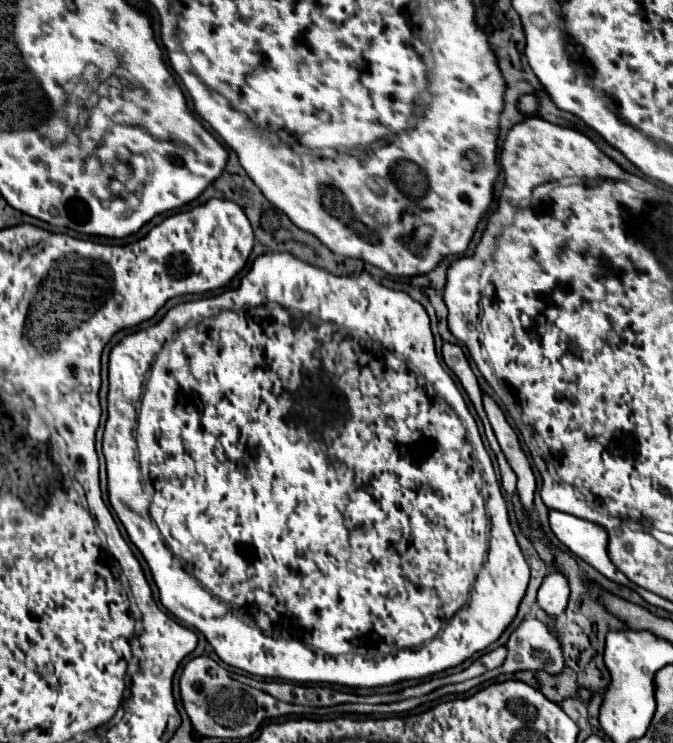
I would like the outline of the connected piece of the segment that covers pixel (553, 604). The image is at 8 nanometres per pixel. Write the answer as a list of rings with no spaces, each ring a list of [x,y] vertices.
[[[549,574],[539,592],[537,592],[537,604],[539,608],[549,614],[551,618],[557,618],[559,614],[565,612],[567,606],[567,598],[569,598],[569,586],[567,580],[563,578],[563,574]]]

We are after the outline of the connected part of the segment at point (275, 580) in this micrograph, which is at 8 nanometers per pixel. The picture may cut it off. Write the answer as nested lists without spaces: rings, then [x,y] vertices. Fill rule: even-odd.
[[[283,252],[263,254],[253,262],[253,268],[243,276],[237,290],[223,292],[213,298],[181,302],[173,306],[159,324],[133,332],[125,336],[117,346],[113,346],[111,356],[109,356],[109,408],[107,410],[109,410],[109,418],[107,418],[105,434],[103,434],[103,454],[107,462],[109,502],[117,518],[123,522],[131,542],[141,550],[145,562],[149,564],[153,580],[159,588],[161,604],[183,624],[201,630],[207,642],[213,646],[213,650],[225,664],[241,668],[255,676],[263,676],[263,678],[279,678],[279,680],[289,680],[289,682],[325,682],[325,684],[341,684],[341,686],[351,686],[351,688],[377,688],[377,686],[389,686],[401,680],[425,678],[425,676],[443,672],[447,668],[459,666],[463,660],[471,658],[475,652],[495,642],[515,618],[519,602],[529,584],[529,566],[511,530],[507,504],[501,496],[497,476],[495,476],[491,458],[481,442],[475,418],[471,416],[459,388],[455,386],[451,376],[445,372],[445,368],[439,364],[439,358],[435,354],[433,334],[429,328],[429,316],[425,308],[413,298],[409,298],[405,292],[389,290],[381,286],[379,282],[375,282],[369,274],[333,276],[321,268],[301,262],[299,258],[291,254],[283,254]],[[147,368],[151,368],[151,376],[147,380],[145,394],[143,394],[143,380],[145,380]],[[283,380],[299,380],[297,390],[285,388]],[[139,396],[143,398],[137,410],[137,420],[139,420],[137,422],[139,456],[137,456],[133,422],[135,422],[135,408],[139,404]],[[311,396],[321,396],[323,400],[331,400],[331,396],[335,396],[335,404],[345,406],[348,418],[345,414],[327,412],[325,406],[319,400],[313,400]],[[235,532],[243,534],[243,542],[241,540],[237,542],[237,538],[233,538]],[[291,616],[307,616],[307,620],[293,622]]]

